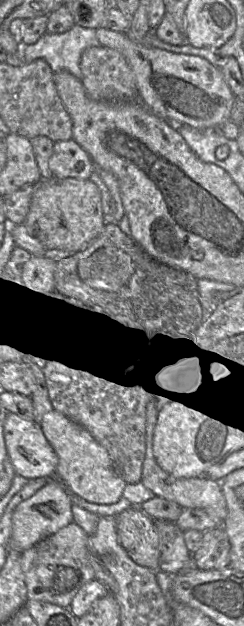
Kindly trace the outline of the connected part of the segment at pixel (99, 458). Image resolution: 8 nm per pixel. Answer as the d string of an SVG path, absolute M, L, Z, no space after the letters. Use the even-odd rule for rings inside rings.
M53 409L39 421L41 429L58 457L56 474L69 492L95 504L114 504L127 483L116 470L107 450L80 424Z

